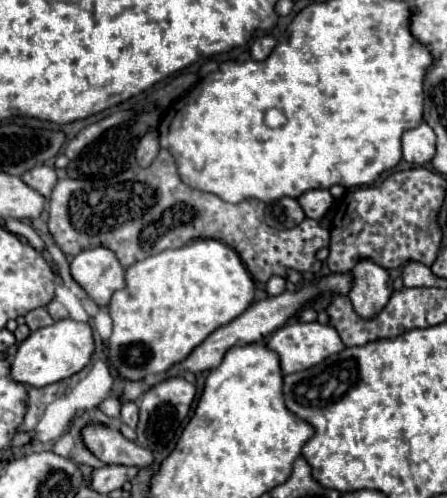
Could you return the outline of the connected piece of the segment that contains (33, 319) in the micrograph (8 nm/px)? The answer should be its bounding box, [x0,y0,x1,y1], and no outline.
[26,308,54,332]

